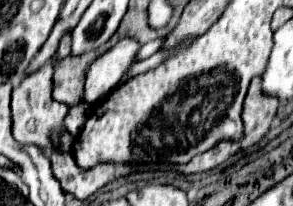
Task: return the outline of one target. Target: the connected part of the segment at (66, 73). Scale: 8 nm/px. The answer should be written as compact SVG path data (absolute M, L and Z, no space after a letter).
M98 52L84 54L80 58L68 56L62 62L58 62L56 72L54 72L52 98L58 100L58 102L64 102L68 106L80 104L82 94L84 94L86 70L88 70L90 62L94 62L94 58L98 58Z

